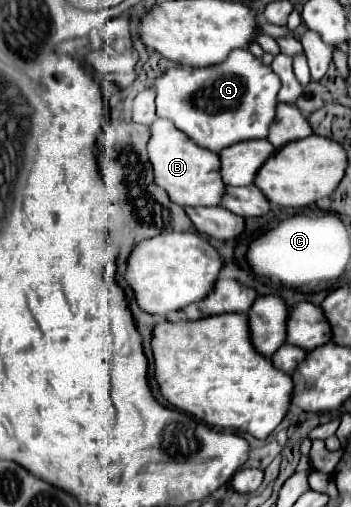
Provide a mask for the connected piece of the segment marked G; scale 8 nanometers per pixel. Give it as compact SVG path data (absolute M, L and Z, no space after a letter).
M235 49L225 63L207 67L207 69L191 69L191 67L171 67L155 81L157 91L157 115L171 119L177 129L189 135L199 147L221 153L227 145L235 145L239 141L251 139L267 139L271 121L275 121L277 109L277 93L281 89L279 77L275 77L271 67L265 67L261 59L253 57L247 49Z

